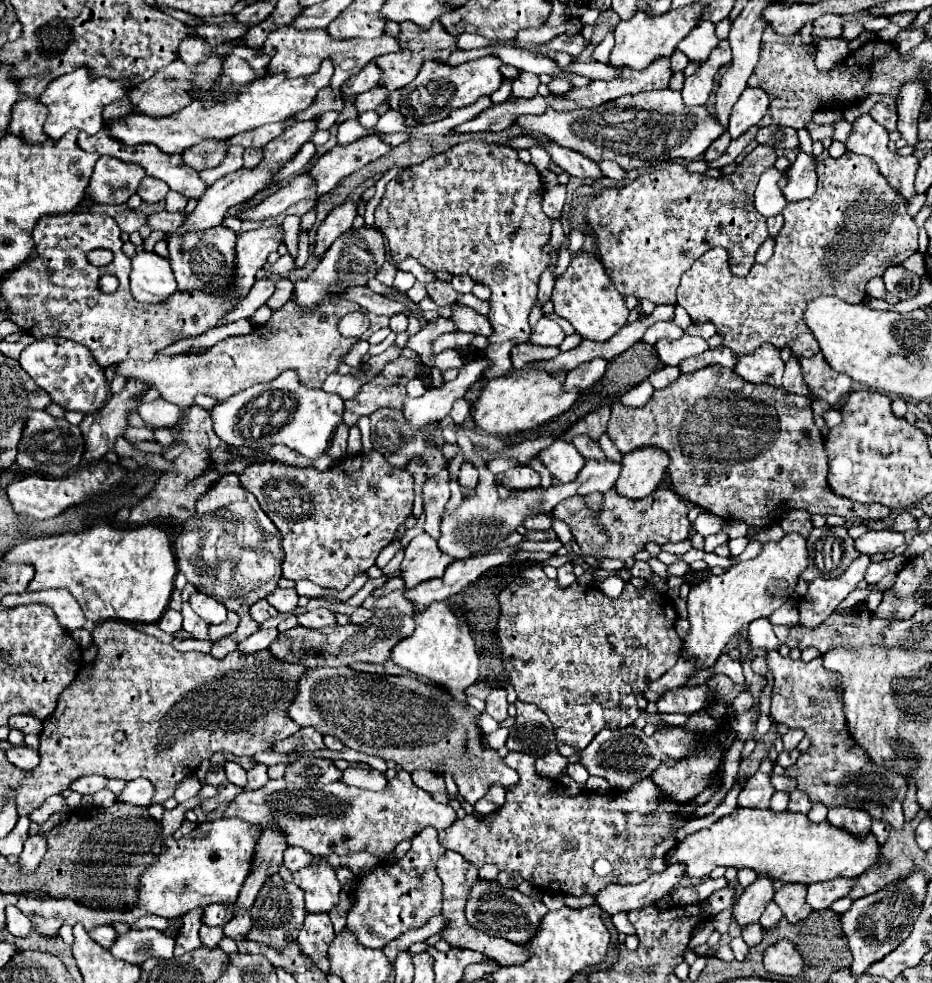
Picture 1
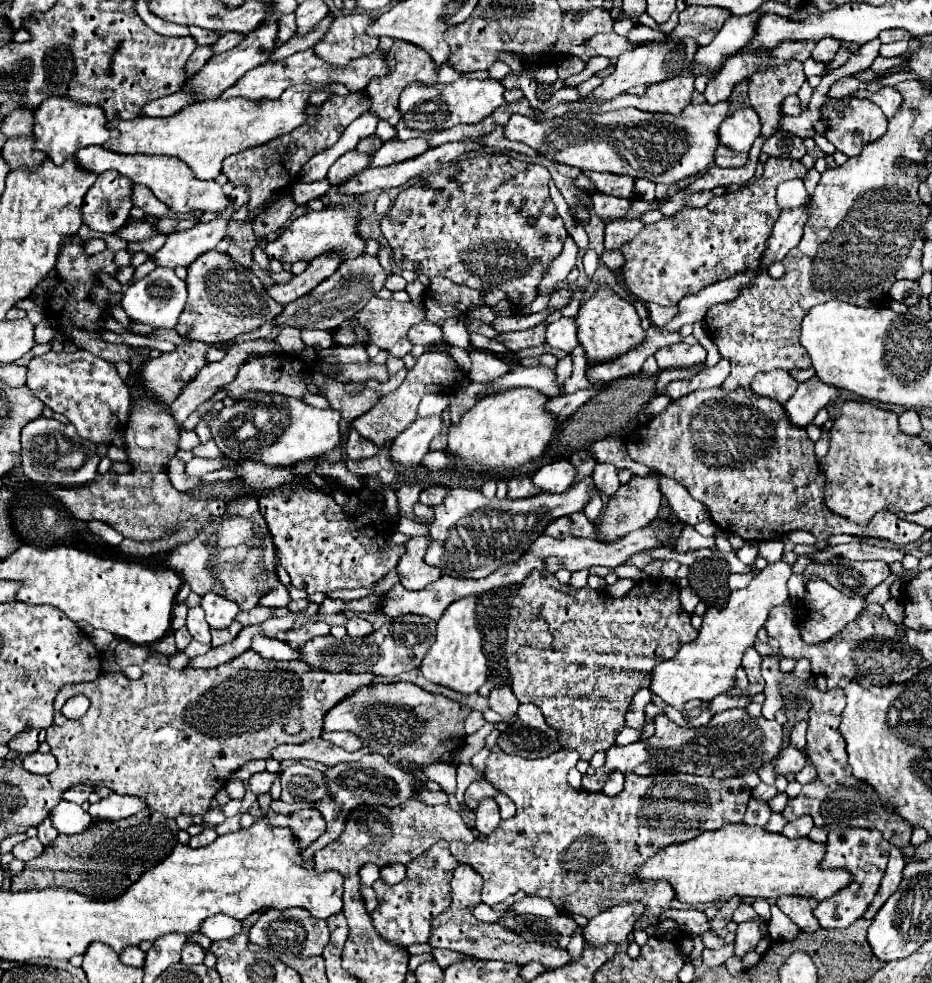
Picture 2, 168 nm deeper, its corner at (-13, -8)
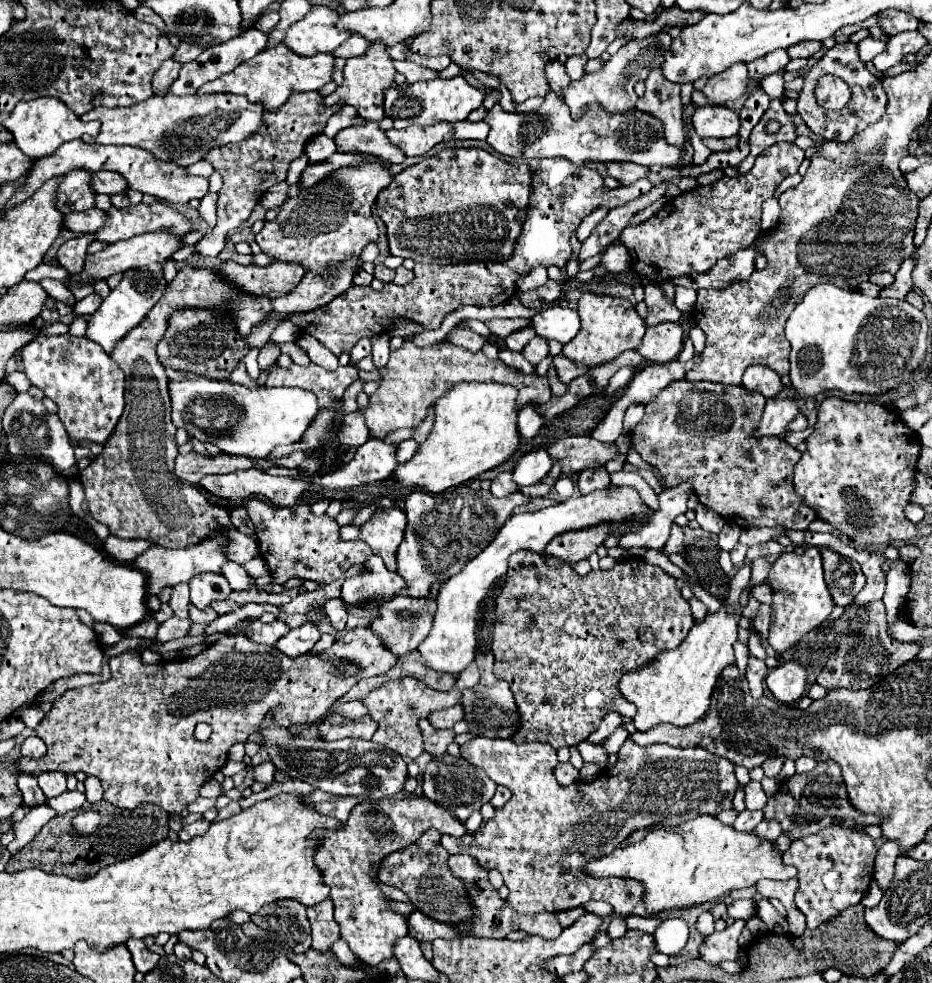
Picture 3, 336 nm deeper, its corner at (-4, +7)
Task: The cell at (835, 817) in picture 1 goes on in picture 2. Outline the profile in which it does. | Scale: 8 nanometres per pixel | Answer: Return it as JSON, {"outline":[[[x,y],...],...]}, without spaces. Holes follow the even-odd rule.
{"outline":[[[843,828],[837,832],[829,832],[823,868],[849,868],[849,872],[855,874],[855,882],[849,888],[843,888],[841,892],[837,892],[837,896],[831,896],[831,898],[819,902],[819,906],[813,910],[821,928],[847,928],[857,918],[863,916],[863,912],[871,904],[871,900],[879,888],[879,882],[885,874],[887,858],[889,858],[889,842],[877,830]]]}

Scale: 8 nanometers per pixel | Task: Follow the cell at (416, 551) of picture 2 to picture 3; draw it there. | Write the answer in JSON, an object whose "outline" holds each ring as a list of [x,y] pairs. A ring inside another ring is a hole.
{"outline":[[[400,507],[378,509],[368,523],[360,527],[360,539],[370,545],[374,555],[380,555],[390,571],[396,571],[396,549],[404,539],[406,517]]]}

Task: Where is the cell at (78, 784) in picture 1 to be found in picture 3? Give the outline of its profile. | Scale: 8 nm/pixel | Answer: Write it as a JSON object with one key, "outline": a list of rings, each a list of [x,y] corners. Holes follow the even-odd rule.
{"outline":[[[40,773],[38,783],[48,799],[62,795],[66,791],[66,775],[64,773]]]}

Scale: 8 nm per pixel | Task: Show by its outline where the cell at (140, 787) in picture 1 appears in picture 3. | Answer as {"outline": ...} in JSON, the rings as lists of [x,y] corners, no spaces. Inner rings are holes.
{"outline":[[[86,777],[86,781],[84,781],[84,787],[86,787],[86,791],[84,791],[84,795],[86,795],[86,799],[90,801],[90,803],[96,803],[96,801],[102,801],[102,795],[104,795],[104,791],[102,791],[102,785],[100,785],[100,779],[98,777]]]}

